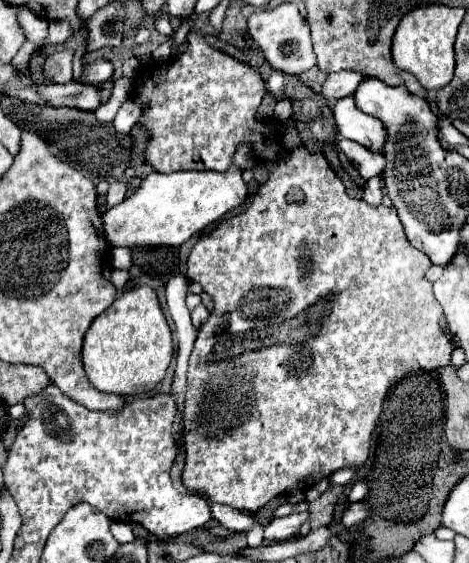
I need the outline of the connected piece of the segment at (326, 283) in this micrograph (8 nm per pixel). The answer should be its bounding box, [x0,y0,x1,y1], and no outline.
[134,33,452,513]

